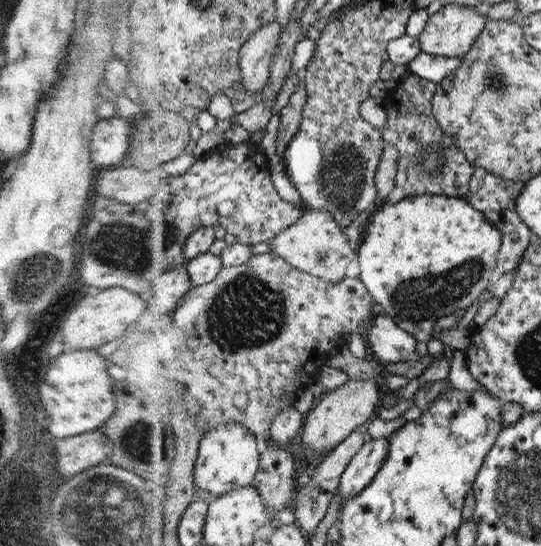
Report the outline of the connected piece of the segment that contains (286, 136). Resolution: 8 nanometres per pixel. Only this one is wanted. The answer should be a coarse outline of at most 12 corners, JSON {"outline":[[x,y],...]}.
{"outline":[[307,85],[282,109],[278,149],[285,157],[303,128]]}

